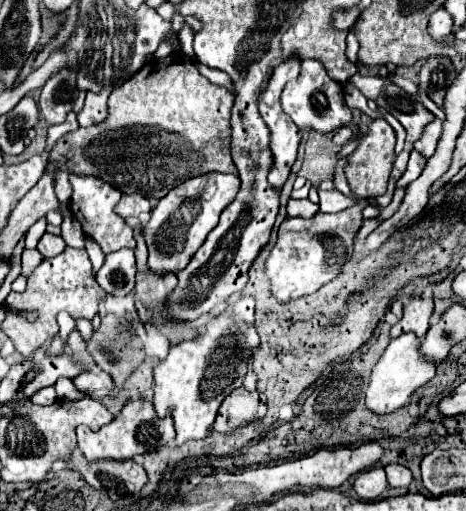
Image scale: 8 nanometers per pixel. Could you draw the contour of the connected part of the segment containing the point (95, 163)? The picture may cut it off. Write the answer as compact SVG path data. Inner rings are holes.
M176 52L166 56L164 60L154 60L148 68L146 64L132 76L122 88L116 88L108 98L108 114L106 120L98 126L78 128L74 132L64 134L50 150L48 164L56 164L54 170L54 192L58 202L66 202L72 194L68 174L94 174L106 182L112 182L124 194L142 194L146 198L164 198L176 184L190 180L194 176L202 176L208 172L224 172L224 174L238 174L230 154L231 125L230 114L234 106L234 96L220 86L210 84L196 68L196 64Z

